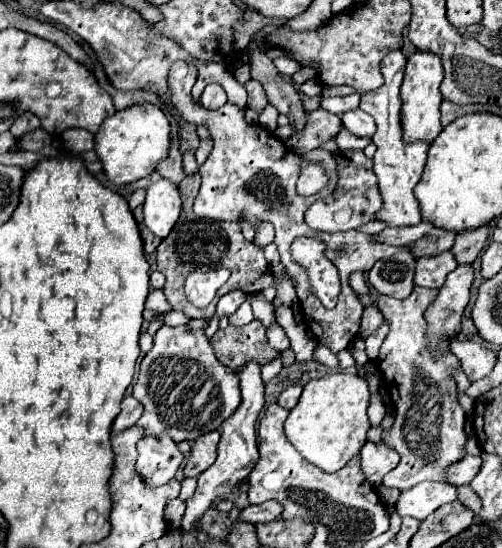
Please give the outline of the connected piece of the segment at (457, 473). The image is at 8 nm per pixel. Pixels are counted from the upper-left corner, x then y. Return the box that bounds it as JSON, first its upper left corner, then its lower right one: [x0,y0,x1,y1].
[447,455,481,485]

